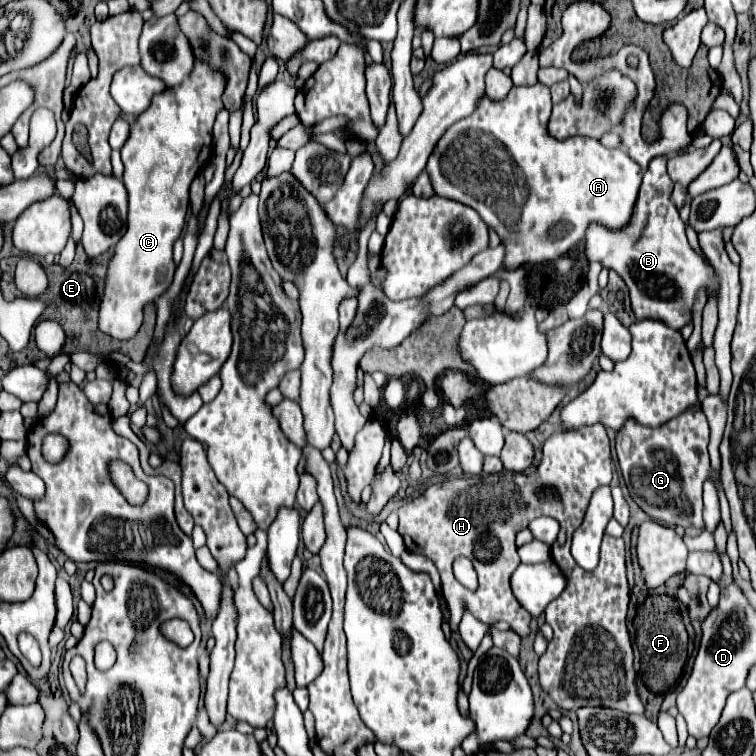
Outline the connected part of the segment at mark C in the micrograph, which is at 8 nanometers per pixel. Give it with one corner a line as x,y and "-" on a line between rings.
196,60
192,76
184,84
154,96
150,108
138,116
122,148
122,180
130,202
128,230
108,262
98,316
100,330
112,338
134,338
142,326
144,306
152,304
172,284
176,270
172,246
186,224
190,184
202,162
212,154
212,126
216,112
222,108
222,88
224,78

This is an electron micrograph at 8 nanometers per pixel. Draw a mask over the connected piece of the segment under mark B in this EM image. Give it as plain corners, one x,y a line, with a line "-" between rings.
664,156
652,160
644,172
632,226
624,232
608,232
606,228
594,224
588,228
586,236
586,256
590,262
598,260
604,268
612,268
624,278
630,290
632,310
638,320
642,316
654,316
670,328
682,330
692,322
692,308
700,288
704,288
708,296
718,298
718,278
712,264
694,252
686,240
684,222
670,198
672,186
674,184
666,172

